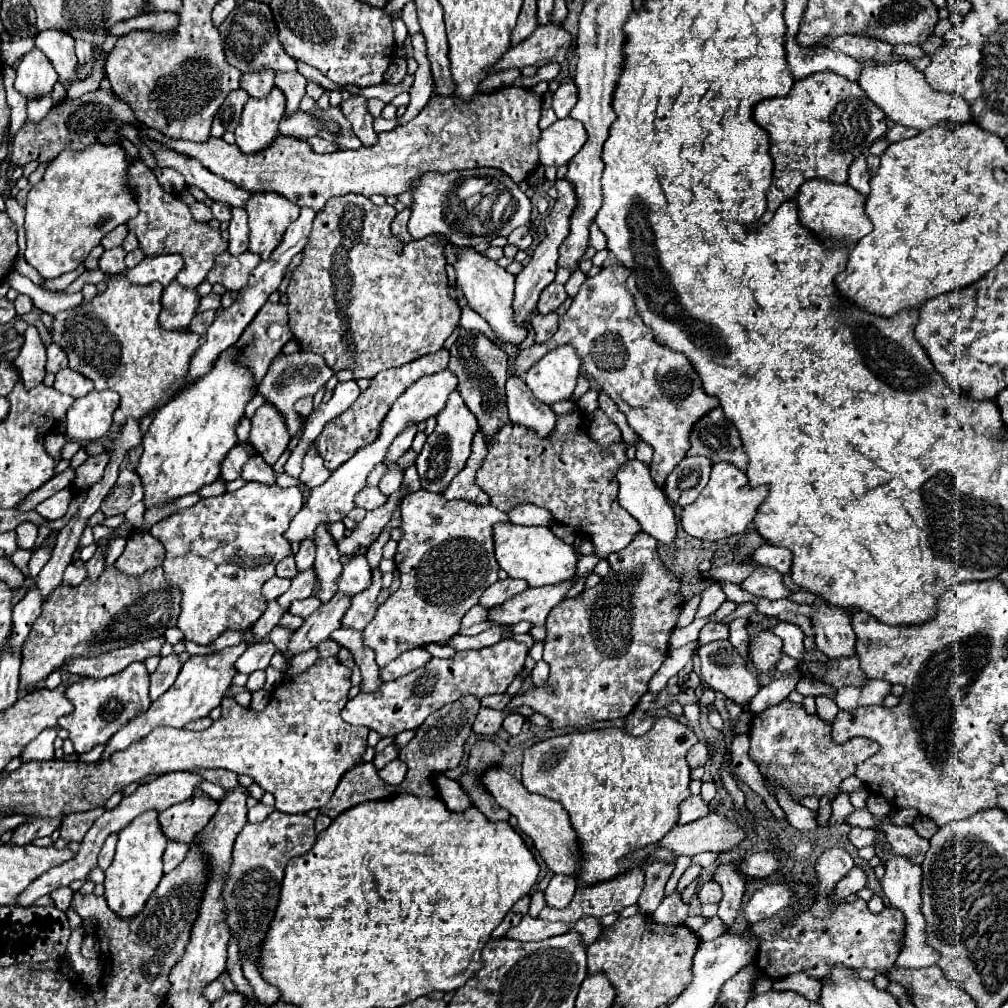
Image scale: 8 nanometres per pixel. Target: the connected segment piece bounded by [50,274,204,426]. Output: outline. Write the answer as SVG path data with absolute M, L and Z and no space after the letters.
M116 276L112 282L108 282L108 288L100 294L96 294L90 302L82 302L80 306L72 310L64 310L54 314L54 322L50 328L52 342L60 344L60 348L68 354L70 368L84 374L94 382L96 390L116 390L120 394L118 410L114 412L114 424L122 426L128 416L140 420L148 412L158 410L164 400L168 398L168 386L178 384L186 372L192 354L196 348L204 342L202 336L196 336L194 332L170 332L164 330L158 322L160 314L160 296L164 286L162 284L132 284L130 280L124 280L124 276Z

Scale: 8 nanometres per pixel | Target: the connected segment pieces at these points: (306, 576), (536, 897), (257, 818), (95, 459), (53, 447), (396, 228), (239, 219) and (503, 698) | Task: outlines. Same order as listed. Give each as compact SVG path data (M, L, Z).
M308 568L304 572L298 572L292 578L292 586L288 588L288 592L284 592L278 598L280 606L290 606L292 600L304 600L308 596L312 596L314 592L314 568Z
M536 891L531 895L528 914L537 918L542 911L542 908L546 906L544 895L541 891Z
M258 802L254 807L248 810L247 820L252 824L263 822L274 809L274 806L266 806Z
M98 454L98 456L90 456L80 468L76 468L76 480L74 480L74 490L82 492L86 488L90 488L92 484L96 484L100 478L102 478L102 472L104 472L104 466L108 462L108 454L104 456Z
M50 432L48 436L44 436L44 448L56 460L60 460L60 450L62 450L64 442L66 440L64 440L64 436L60 432Z
M404 208L402 212L396 214L396 218L392 220L392 226L390 226L390 228L392 228L392 234L394 234L398 240L402 240L402 242L412 242L412 236L408 234L408 228L406 228L408 218L410 218L410 210Z
M232 208L232 220L230 220L230 226L228 226L228 242L230 242L230 248L228 252L232 256L238 256L242 252L248 250L248 214L246 210L242 208Z
M492 694L492 696L484 696L480 700L480 704L484 708L496 708L496 710L502 710L508 702L510 702L510 698L506 694Z

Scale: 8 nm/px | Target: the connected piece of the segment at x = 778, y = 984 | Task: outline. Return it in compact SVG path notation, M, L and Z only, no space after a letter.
M804 972L798 974L790 974L786 978L774 980L774 990L794 990L798 994L804 994L804 998L816 1002L820 996L820 980L806 976Z

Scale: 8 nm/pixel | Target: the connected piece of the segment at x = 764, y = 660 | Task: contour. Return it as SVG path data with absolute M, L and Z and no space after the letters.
M762 630L748 640L748 658L760 672L770 672L782 656L782 640L770 630Z

